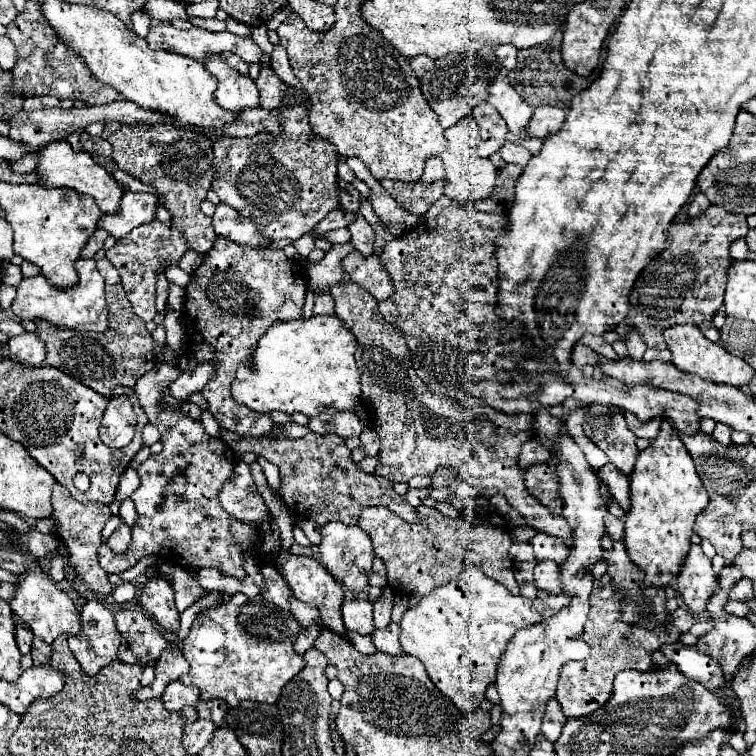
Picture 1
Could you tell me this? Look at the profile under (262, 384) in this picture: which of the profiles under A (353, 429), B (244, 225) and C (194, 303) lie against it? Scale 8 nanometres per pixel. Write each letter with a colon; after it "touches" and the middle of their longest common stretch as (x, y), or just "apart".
A: touches (331, 412)
B: apart
C: touches (248, 361)

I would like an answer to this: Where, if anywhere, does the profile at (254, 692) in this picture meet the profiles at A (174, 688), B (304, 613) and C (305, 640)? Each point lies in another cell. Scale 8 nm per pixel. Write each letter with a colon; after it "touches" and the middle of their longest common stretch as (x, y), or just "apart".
A: touches (192, 686)
B: touches (295, 618)
C: touches (293, 642)

